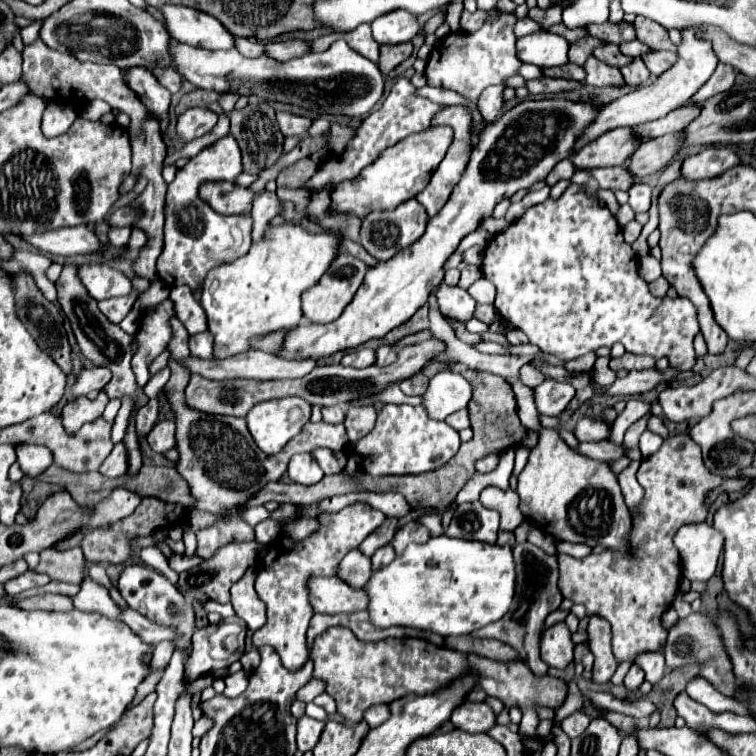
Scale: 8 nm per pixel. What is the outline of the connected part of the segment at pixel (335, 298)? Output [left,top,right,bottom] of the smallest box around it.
[302,252,370,324]

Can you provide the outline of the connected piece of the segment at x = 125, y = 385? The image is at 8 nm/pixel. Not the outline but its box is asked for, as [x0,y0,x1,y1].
[56,264,148,408]

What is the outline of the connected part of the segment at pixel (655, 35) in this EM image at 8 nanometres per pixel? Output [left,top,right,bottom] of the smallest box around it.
[634,16,676,52]

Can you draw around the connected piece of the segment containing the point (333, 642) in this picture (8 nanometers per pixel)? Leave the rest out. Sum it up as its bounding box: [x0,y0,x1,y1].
[312,626,568,736]

